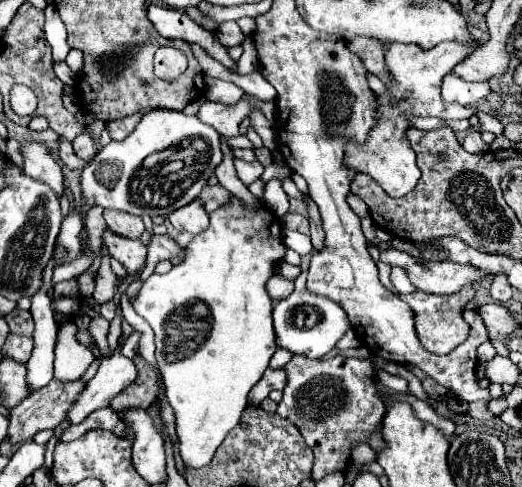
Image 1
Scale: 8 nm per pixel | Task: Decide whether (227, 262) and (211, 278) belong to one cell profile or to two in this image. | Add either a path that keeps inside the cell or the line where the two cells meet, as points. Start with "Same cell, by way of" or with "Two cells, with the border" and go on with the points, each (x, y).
Same cell, by way of (219, 270)

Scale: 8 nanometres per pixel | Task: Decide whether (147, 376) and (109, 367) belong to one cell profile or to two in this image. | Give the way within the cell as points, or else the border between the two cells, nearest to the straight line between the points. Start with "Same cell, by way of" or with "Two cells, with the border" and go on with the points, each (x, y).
Two cells, with the border (110, 407), (114, 396), (117, 396), (126, 386), (131, 386), (136, 379), (137, 368), (133, 360)

